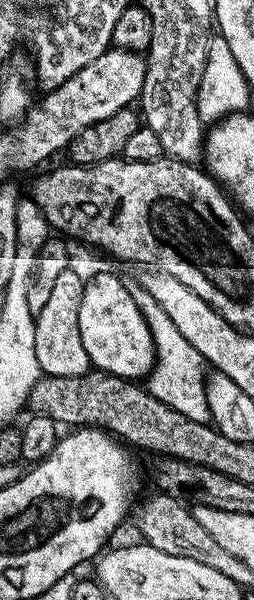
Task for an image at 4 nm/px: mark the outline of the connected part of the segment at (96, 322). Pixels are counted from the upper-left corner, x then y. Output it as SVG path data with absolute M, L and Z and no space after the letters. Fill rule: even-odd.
M115 272L100 273L93 281L89 280L85 284L82 307L78 307L78 327L82 335L82 347L86 347L88 360L99 372L113 373L129 379L144 379L152 372L156 353L150 327L147 326L144 314L131 299L129 292L119 283Z

